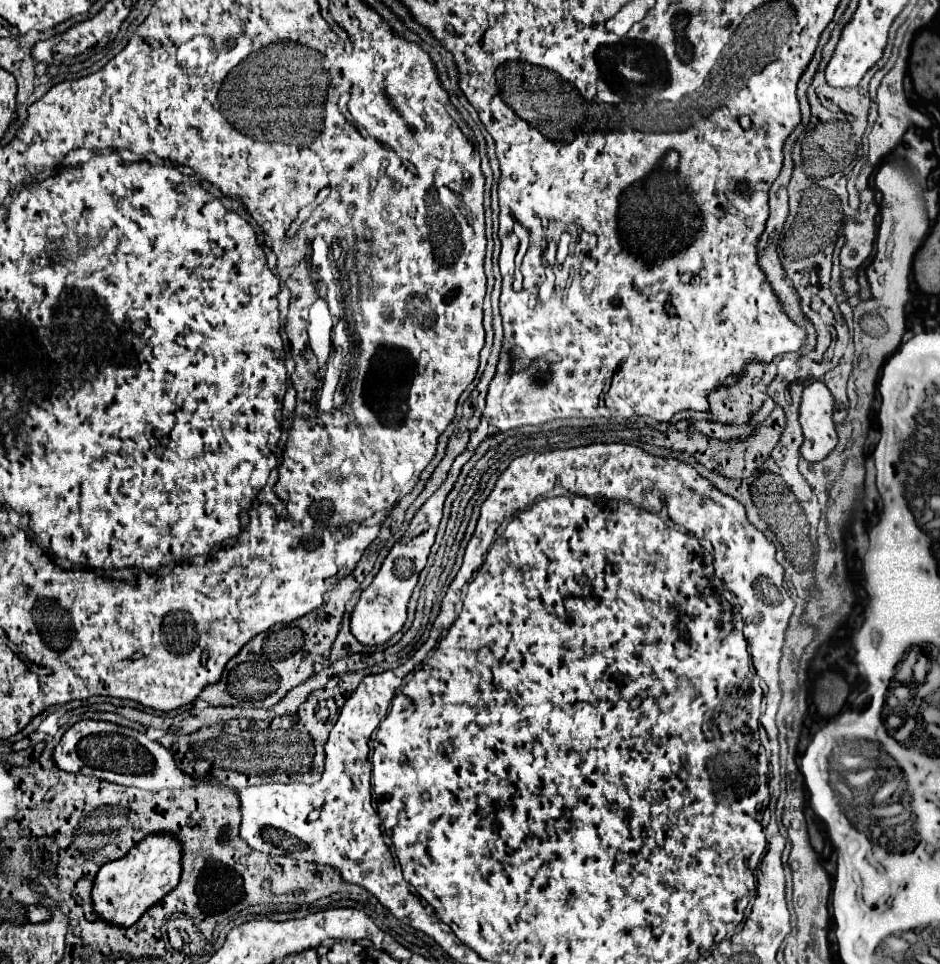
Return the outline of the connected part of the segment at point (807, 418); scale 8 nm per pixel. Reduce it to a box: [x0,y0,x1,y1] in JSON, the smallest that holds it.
[800,381,836,461]

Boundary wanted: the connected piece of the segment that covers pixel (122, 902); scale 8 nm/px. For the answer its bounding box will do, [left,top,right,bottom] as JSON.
[92,833,182,925]

